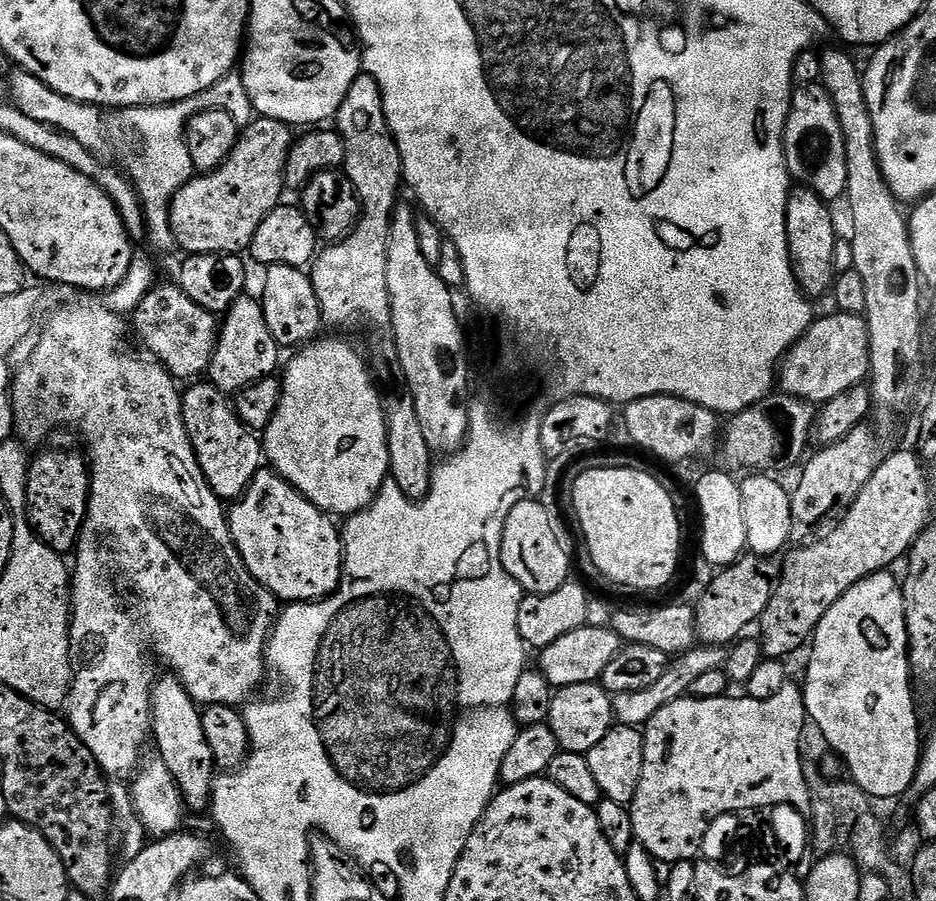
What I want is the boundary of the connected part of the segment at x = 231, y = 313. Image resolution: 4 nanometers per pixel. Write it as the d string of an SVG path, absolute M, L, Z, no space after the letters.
M239 296L234 306L230 306L230 310L223 313L222 323L218 328L216 353L206 373L207 379L215 388L229 394L241 392L243 388L265 380L281 367L282 349L274 342L270 326L266 326L264 305L259 299L251 300L250 296Z

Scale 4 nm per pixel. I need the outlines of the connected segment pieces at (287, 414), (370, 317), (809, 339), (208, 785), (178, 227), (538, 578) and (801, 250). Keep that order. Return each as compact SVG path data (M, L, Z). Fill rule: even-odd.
M317 338L311 344L303 345L295 353L296 356L287 364L282 372L282 398L270 426L262 434L262 447L267 463L273 472L277 472L290 486L294 486L304 495L308 501L316 508L320 508L326 513L336 518L347 518L361 512L363 508L369 508L372 499L380 492L380 487L384 481L389 479L390 465L388 462L388 417L386 415L385 401L380 401L380 392L376 389L376 384L372 381L372 376L368 373L368 368L364 365L362 357L356 353L356 348L352 344L347 344L344 340L324 340Z
M362 74L354 78L350 90L346 90L346 98L334 117L335 131L339 132L344 143L344 162L342 171L354 186L356 197L360 200L360 219L352 228L352 233L344 240L327 245L328 248L319 253L310 265L312 285L318 294L320 309L324 315L324 324L337 324L340 328L384 328L392 323L392 307L390 306L390 290L386 282L386 258L390 258L390 222L398 203L404 167L398 154L396 139L392 136L390 126L386 122L382 90L373 76Z
M833 311L833 316L813 319L802 339L784 355L778 368L778 388L783 395L796 396L813 406L828 401L869 379L868 321L863 315Z
M165 674L157 679L152 685L152 730L154 744L160 747L158 758L163 761L170 774L174 774L174 782L180 788L180 793L184 796L185 805L196 812L200 812L209 807L212 802L212 788L216 784L218 769L216 759L210 750L210 742L206 742L206 730L202 730L201 709L196 701L190 698L190 694L182 686L182 682L177 676Z
M253 119L240 133L240 141L234 146L230 158L222 167L212 172L193 175L182 190L172 199L170 222L172 233L176 239L176 248L184 254L218 254L231 252L244 254L252 247L254 234L258 234L258 226L262 226L262 218L274 209L281 207L280 195L286 192L284 186L284 171L286 158L294 143L293 129L277 120Z
M539 499L523 500L510 510L510 514L504 523L504 533L502 534L502 566L509 574L520 583L525 593L533 596L545 596L558 586L569 583L570 576L568 571L572 568L572 536L568 533L568 528L547 508L546 505L540 504Z
M796 186L788 193L786 202L786 234L788 253L792 259L792 269L805 296L817 298L833 287L834 271L832 263L836 260L836 224L832 221L829 201L823 200L814 190Z

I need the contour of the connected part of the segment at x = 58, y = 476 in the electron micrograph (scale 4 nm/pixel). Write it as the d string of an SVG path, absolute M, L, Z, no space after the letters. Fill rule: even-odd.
M44 452L41 456L33 455L28 465L26 482L26 502L28 504L28 525L50 546L50 550L61 554L72 554L80 541L80 531L84 529L84 519L88 516L88 496L92 492L90 469L85 457L76 452Z

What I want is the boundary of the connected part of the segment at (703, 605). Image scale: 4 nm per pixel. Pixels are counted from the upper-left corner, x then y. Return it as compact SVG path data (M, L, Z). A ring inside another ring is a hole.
M745 554L713 575L711 586L694 604L696 639L700 644L731 645L747 633L744 631L751 624L753 627L759 621L772 597L774 577L778 572L777 565L772 563L771 559Z

